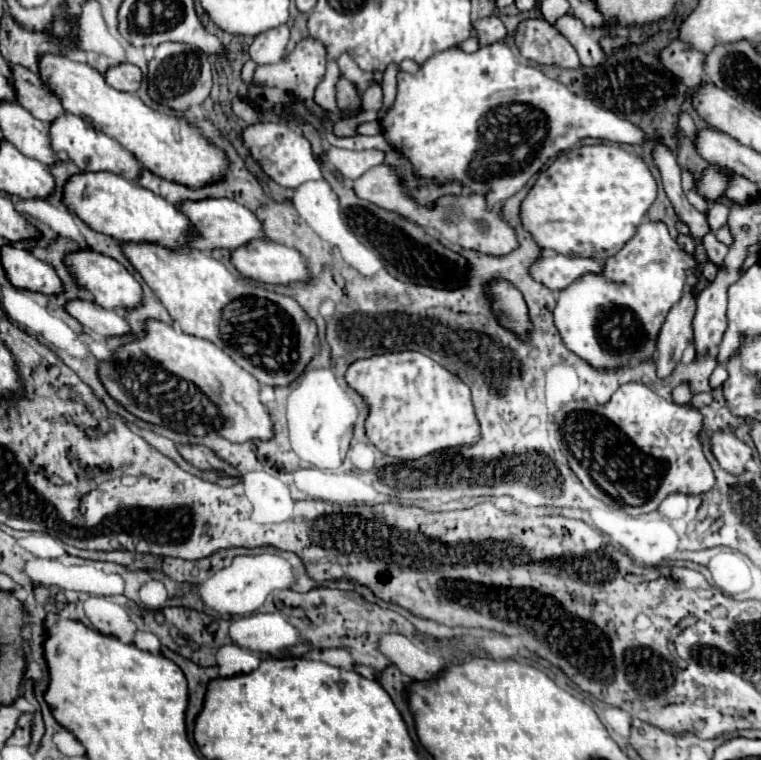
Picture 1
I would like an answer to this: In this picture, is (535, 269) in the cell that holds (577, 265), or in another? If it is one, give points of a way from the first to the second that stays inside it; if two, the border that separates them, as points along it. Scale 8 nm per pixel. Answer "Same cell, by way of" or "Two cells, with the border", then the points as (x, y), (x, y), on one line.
Same cell, by way of (560, 264)

